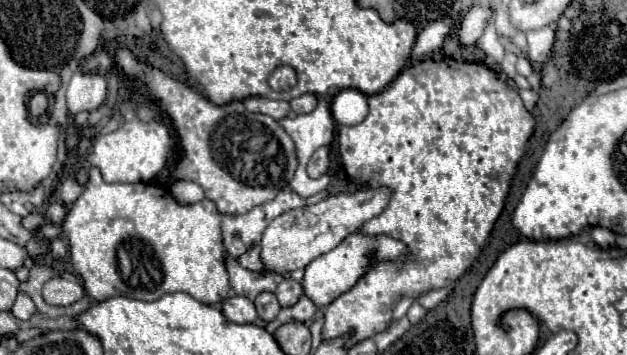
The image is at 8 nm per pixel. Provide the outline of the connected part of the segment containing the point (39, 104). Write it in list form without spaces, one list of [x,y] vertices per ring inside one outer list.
[[[36,91],[30,97],[30,101],[28,101],[28,113],[32,117],[40,117],[40,115],[46,113],[46,109],[48,109],[48,97],[46,97],[46,93],[44,91]]]

